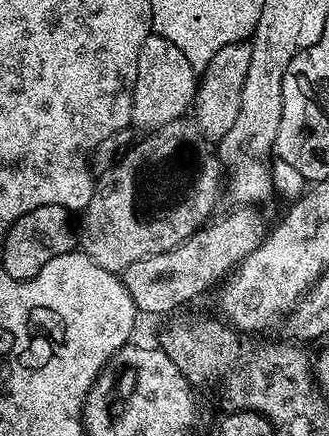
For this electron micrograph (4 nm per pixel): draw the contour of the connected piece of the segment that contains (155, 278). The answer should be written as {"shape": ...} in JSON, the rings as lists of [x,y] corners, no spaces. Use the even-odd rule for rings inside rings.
{"shape":[[[250,204],[234,209],[238,210],[207,222],[201,230],[197,230],[176,248],[163,254],[148,256],[121,271],[121,280],[128,288],[138,311],[143,315],[170,316],[189,307],[186,305],[193,298],[200,297],[205,290],[221,283],[239,262],[246,259],[262,243],[268,233],[268,225],[254,211],[257,209]]]}

